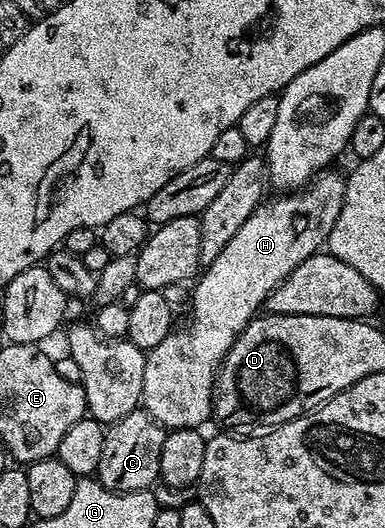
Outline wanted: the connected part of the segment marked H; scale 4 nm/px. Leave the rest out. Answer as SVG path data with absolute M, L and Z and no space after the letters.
M328 168L315 175L306 186L290 192L280 193L279 198L264 201L255 210L253 216L249 216L249 220L245 220L245 224L241 224L241 228L237 228L237 233L233 235L233 240L229 240L229 244L225 244L225 248L221 248L217 260L213 260L213 264L209 264L198 275L197 281L194 283L195 291L191 294L191 319L188 320L187 326L180 325L178 328L172 329L169 336L165 336L165 340L161 340L161 344L157 344L157 348L146 351L147 359L145 360L145 384L141 384L141 392L143 393L142 409L146 410L148 416L157 421L167 430L180 430L181 428L189 428L194 430L202 427L206 418L210 419L213 414L213 399L215 397L215 383L219 367L223 365L223 357L229 352L229 348L237 340L237 336L251 322L252 318L260 313L261 307L266 303L269 295L278 288L279 283L283 279L289 277L293 272L293 268L297 268L297 264L301 264L305 260L309 260L309 256L320 253L324 249L329 232L333 232L333 224L337 224L337 216L341 212L341 204L345 200L345 188L347 187L346 177L341 173L338 174L335 168Z

